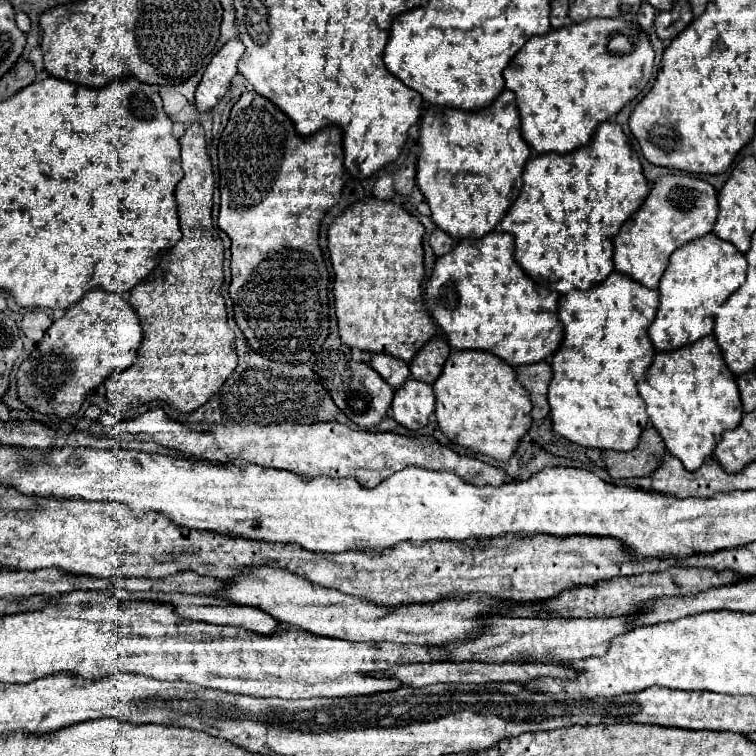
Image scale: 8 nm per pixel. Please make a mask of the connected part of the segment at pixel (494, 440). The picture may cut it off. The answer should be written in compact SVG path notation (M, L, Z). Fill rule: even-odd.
M453 350L433 390L437 396L435 416L439 428L451 442L471 448L477 454L505 462L515 454L521 438L531 428L529 392L517 382L515 368L489 352Z

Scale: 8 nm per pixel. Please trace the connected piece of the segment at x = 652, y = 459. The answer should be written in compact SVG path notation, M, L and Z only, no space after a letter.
M647 426L635 450L631 452L603 450L603 460L613 478L635 478L635 476L641 478L653 474L659 468L665 452L667 450L663 438L657 434L653 426Z

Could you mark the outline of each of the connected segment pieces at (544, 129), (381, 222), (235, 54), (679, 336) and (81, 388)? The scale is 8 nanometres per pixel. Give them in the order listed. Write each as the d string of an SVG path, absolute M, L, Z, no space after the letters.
M591 18L559 30L551 30L545 36L529 38L523 50L519 50L503 70L503 78L505 88L515 92L517 108L521 114L521 134L525 142L537 154L569 154L589 144L597 126L617 114L641 92L637 84L645 66L649 70L653 68L653 48L641 26L619 18Z
M367 198L353 204L329 226L329 252L335 270L335 310L339 320L339 336L347 348L365 352L383 352L411 362L413 356L437 334L433 318L425 310L423 301L423 248L421 238L425 234L423 224L411 216L403 206L387 200Z
M233 38L213 56L195 92L197 112L207 112L223 100L231 78L237 74L237 62L243 56L243 50L243 42L239 38Z
M709 232L707 236L701 236L697 240L691 240L689 244L681 246L675 254L671 254L669 258L669 266L661 278L661 286L659 292L661 296L661 304L657 310L657 316L649 328L649 338L653 342L653 346L659 352L667 352L667 350L677 350L681 346L693 344L703 336L713 334L713 310L717 306L721 306L743 282L745 282L745 274L747 274L747 260L745 256L729 242L717 238L713 232Z
M95 288L51 324L47 336L37 342L37 362L33 354L17 368L17 394L31 410L47 416L73 416L87 394L109 374L129 368L141 344L141 324L131 304L113 292Z

